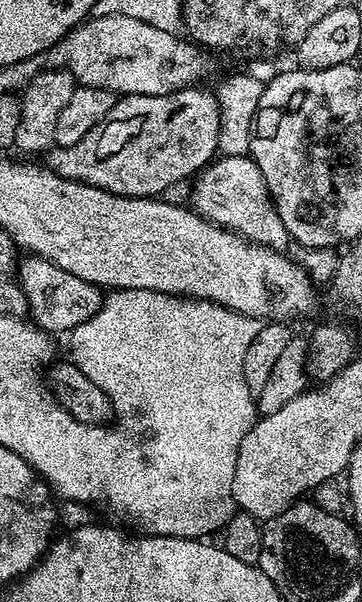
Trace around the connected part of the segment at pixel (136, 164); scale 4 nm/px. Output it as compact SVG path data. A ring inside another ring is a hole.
M200 86L183 88L181 92L172 92L169 96L121 95L110 119L95 140L92 136L84 136L79 146L67 154L65 149L53 147L46 156L47 167L57 174L63 173L63 168L68 168L67 179L79 180L81 184L100 188L103 192L113 192L115 196L156 198L171 184L187 181L187 176L195 177L217 155L220 143L220 106L216 103L215 95L211 91L203 92ZM95 140L96 148L88 148Z

